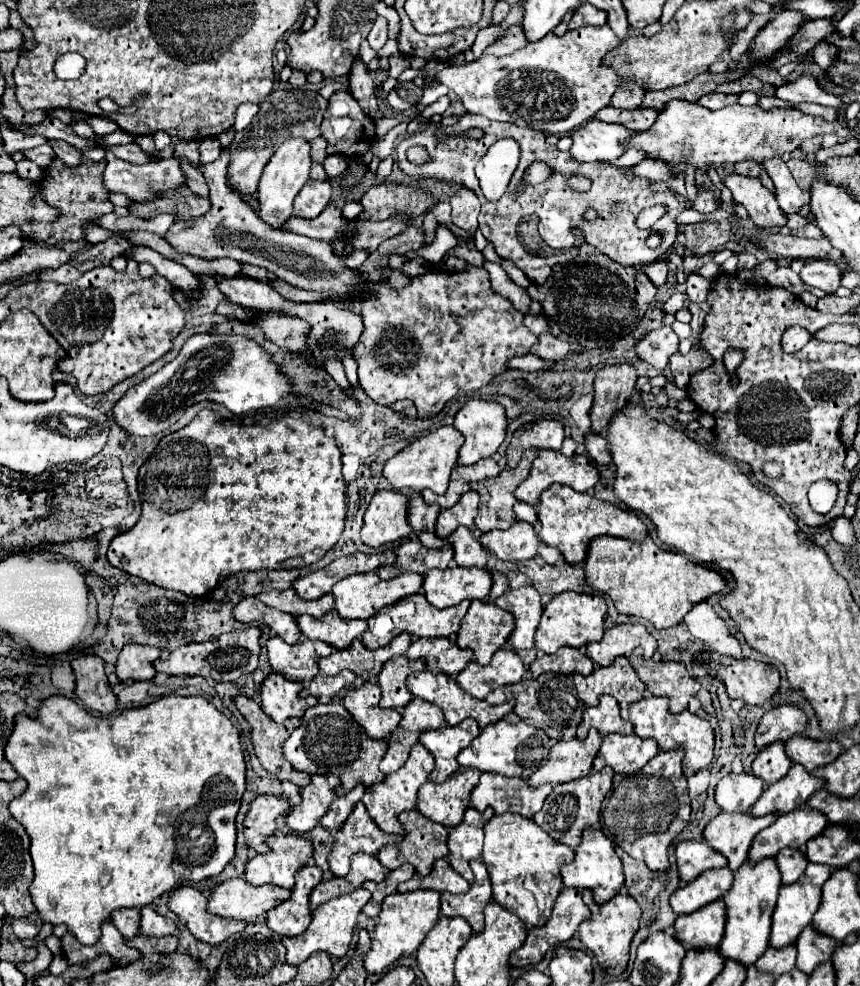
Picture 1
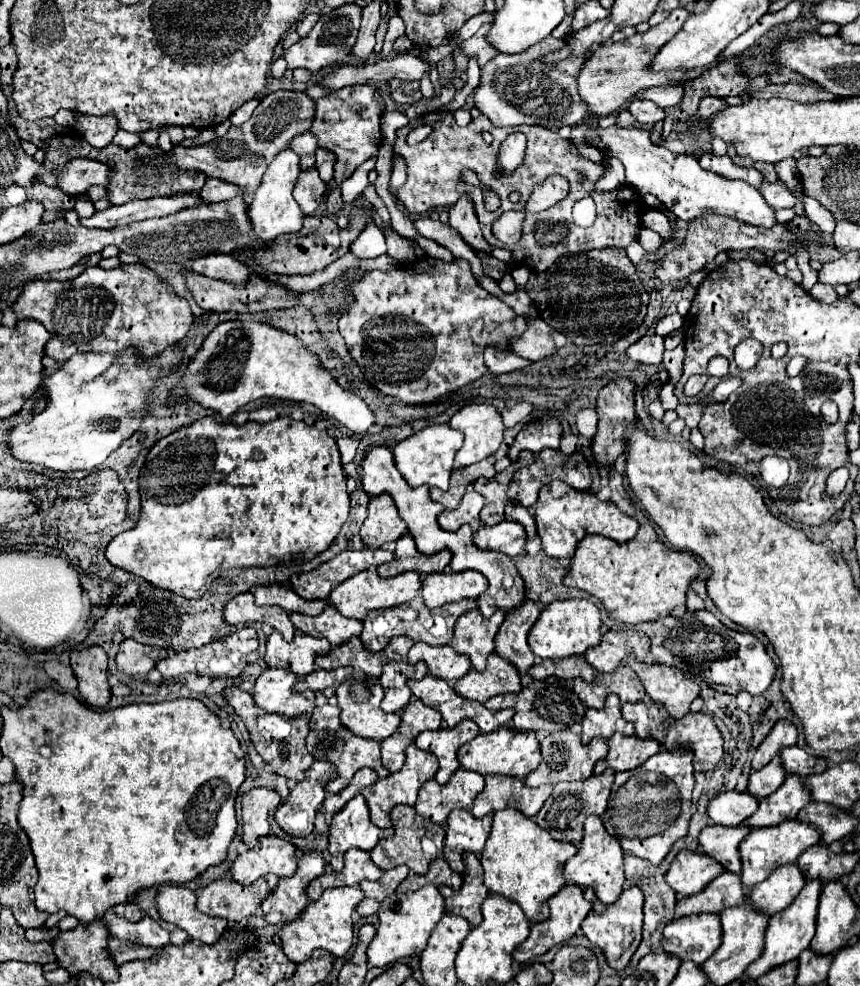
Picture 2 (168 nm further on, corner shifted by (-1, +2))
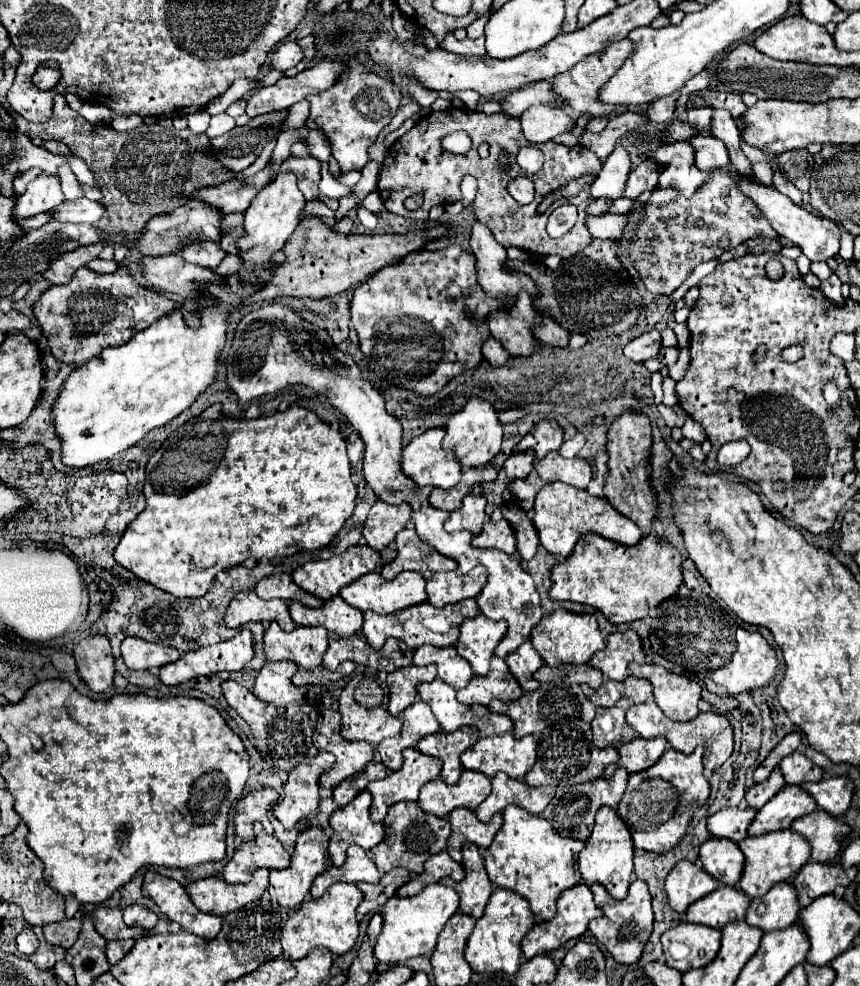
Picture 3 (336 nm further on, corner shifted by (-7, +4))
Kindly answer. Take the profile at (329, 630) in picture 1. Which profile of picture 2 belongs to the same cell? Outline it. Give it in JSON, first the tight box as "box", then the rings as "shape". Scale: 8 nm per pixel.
{"box":[289,604,363,646],"shape":[[[329,604],[319,616],[291,612],[289,618],[297,632],[309,634],[313,638],[327,638],[333,646],[339,646],[353,636],[359,636],[363,630],[363,622],[355,618],[343,618],[333,604]]]}

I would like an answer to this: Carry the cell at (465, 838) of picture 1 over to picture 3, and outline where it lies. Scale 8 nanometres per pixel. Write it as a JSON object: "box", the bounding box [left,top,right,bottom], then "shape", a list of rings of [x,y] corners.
{"box":[447,808,503,862],"shape":[[[457,808],[449,814],[449,822],[451,822],[451,836],[449,836],[447,852],[453,860],[461,862],[461,846],[465,842],[473,842],[479,846],[479,850],[485,850],[493,842],[497,830],[501,828],[503,816],[495,814],[485,824],[475,816],[475,812],[467,808]]]}

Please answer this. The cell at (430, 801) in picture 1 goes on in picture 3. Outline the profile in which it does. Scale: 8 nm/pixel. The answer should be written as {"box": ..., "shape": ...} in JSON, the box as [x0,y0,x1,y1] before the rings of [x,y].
{"box":[419,770,491,816],"shape":[[[463,770],[457,784],[449,786],[443,780],[433,780],[421,788],[419,806],[435,816],[449,816],[455,808],[475,810],[491,792],[491,782],[485,774]]]}

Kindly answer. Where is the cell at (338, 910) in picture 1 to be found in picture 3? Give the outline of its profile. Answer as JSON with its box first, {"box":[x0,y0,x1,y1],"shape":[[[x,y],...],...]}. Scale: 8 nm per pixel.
{"box":[281,882,363,960],"shape":[[[337,882],[321,898],[303,902],[281,928],[283,952],[289,954],[291,960],[305,958],[307,952],[317,946],[325,946],[327,950],[331,950],[337,956],[349,952],[355,946],[357,936],[359,936],[359,922],[355,918],[355,910],[361,904],[361,900],[363,900],[363,896],[355,884]]]}

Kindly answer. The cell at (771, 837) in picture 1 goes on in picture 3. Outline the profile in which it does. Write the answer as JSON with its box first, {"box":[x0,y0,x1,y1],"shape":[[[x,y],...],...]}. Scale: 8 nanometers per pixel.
{"box":[737,830,809,898],"shape":[[[791,830],[773,832],[767,836],[747,836],[737,846],[745,856],[739,890],[745,892],[749,898],[761,898],[775,884],[793,880],[793,876],[809,862],[809,844],[805,840],[801,840],[801,836],[793,834]]]}

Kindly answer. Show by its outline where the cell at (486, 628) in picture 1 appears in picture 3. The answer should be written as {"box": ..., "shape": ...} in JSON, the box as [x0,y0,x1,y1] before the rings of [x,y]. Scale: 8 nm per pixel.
{"box":[457,614,507,676],"shape":[[[481,614],[461,624],[457,652],[471,664],[477,676],[485,676],[489,672],[493,650],[501,642],[501,636],[505,636],[505,632],[507,632],[505,620],[493,622]]]}

